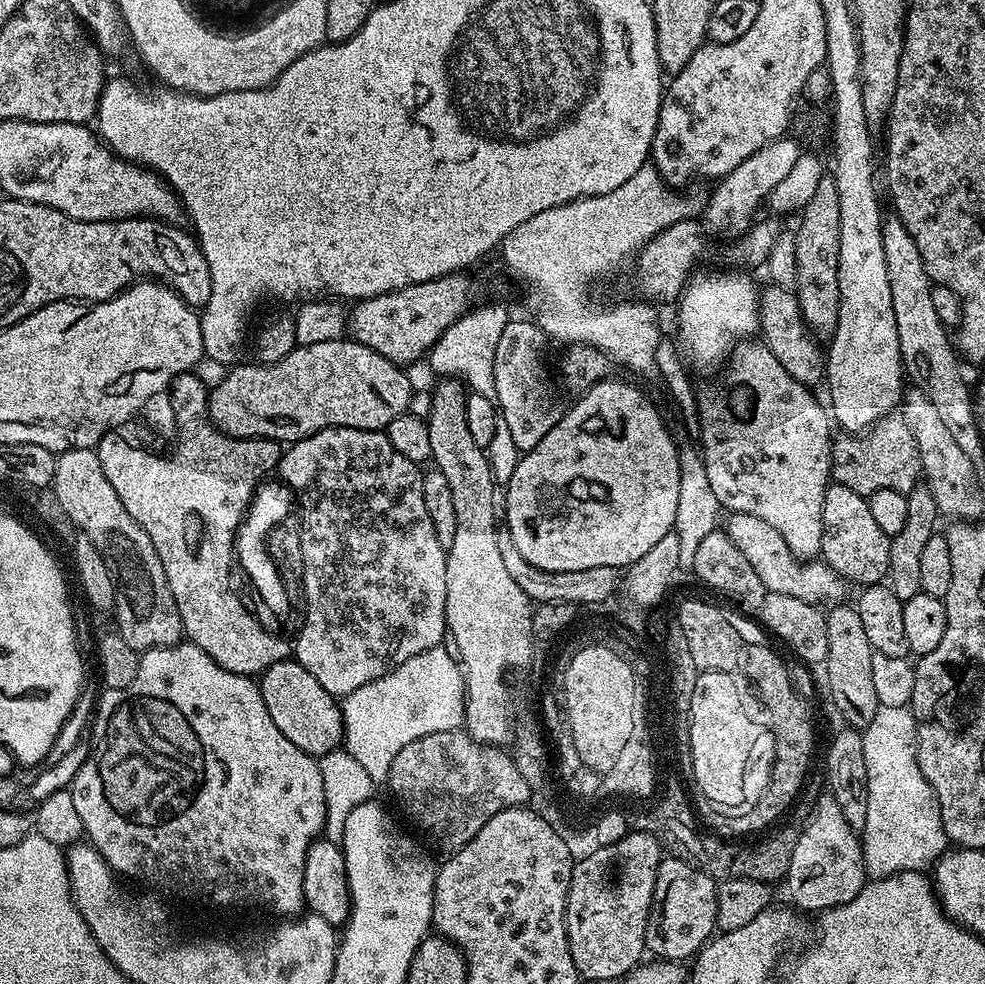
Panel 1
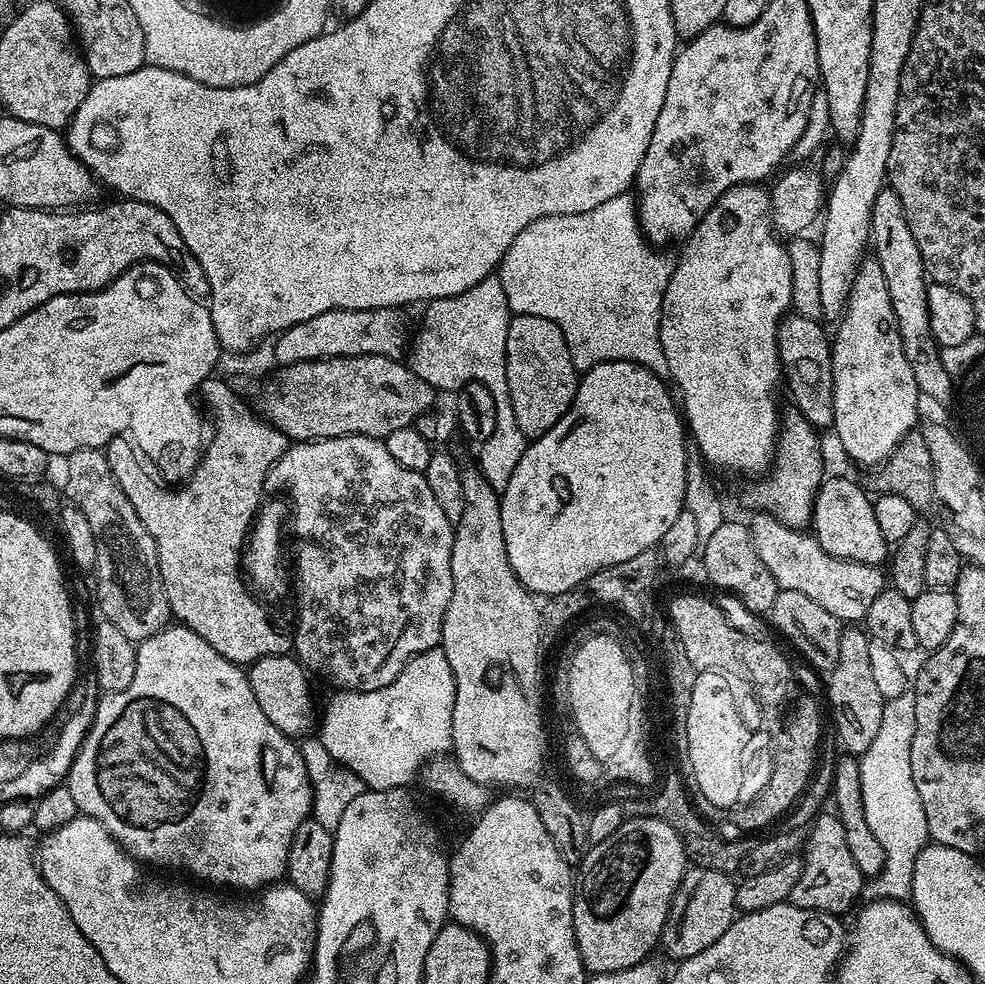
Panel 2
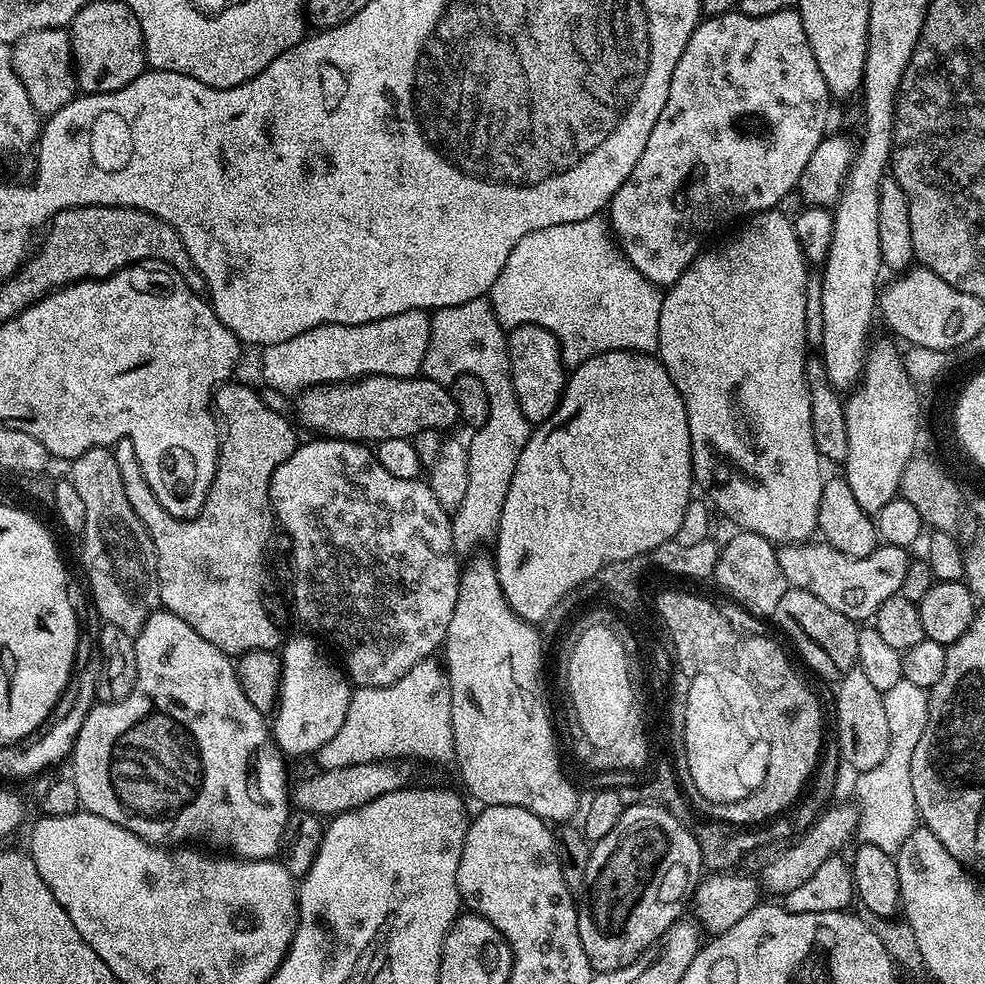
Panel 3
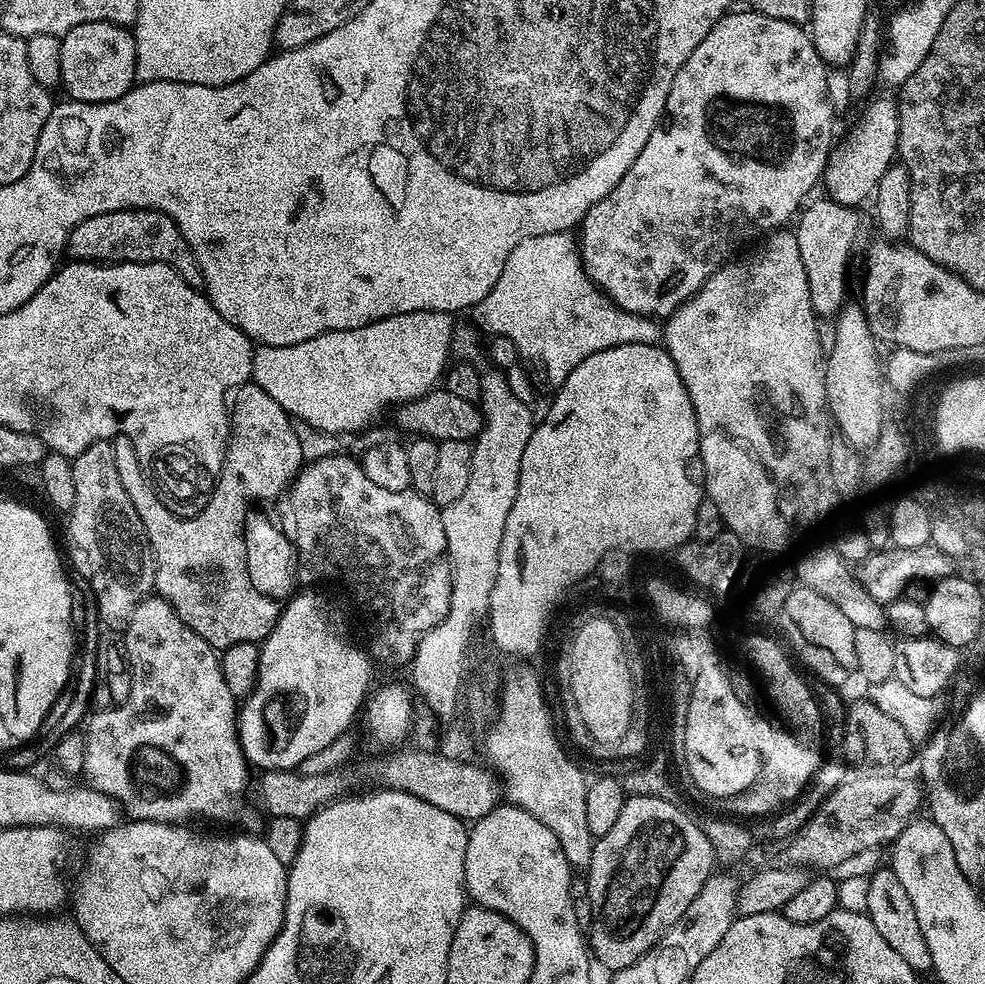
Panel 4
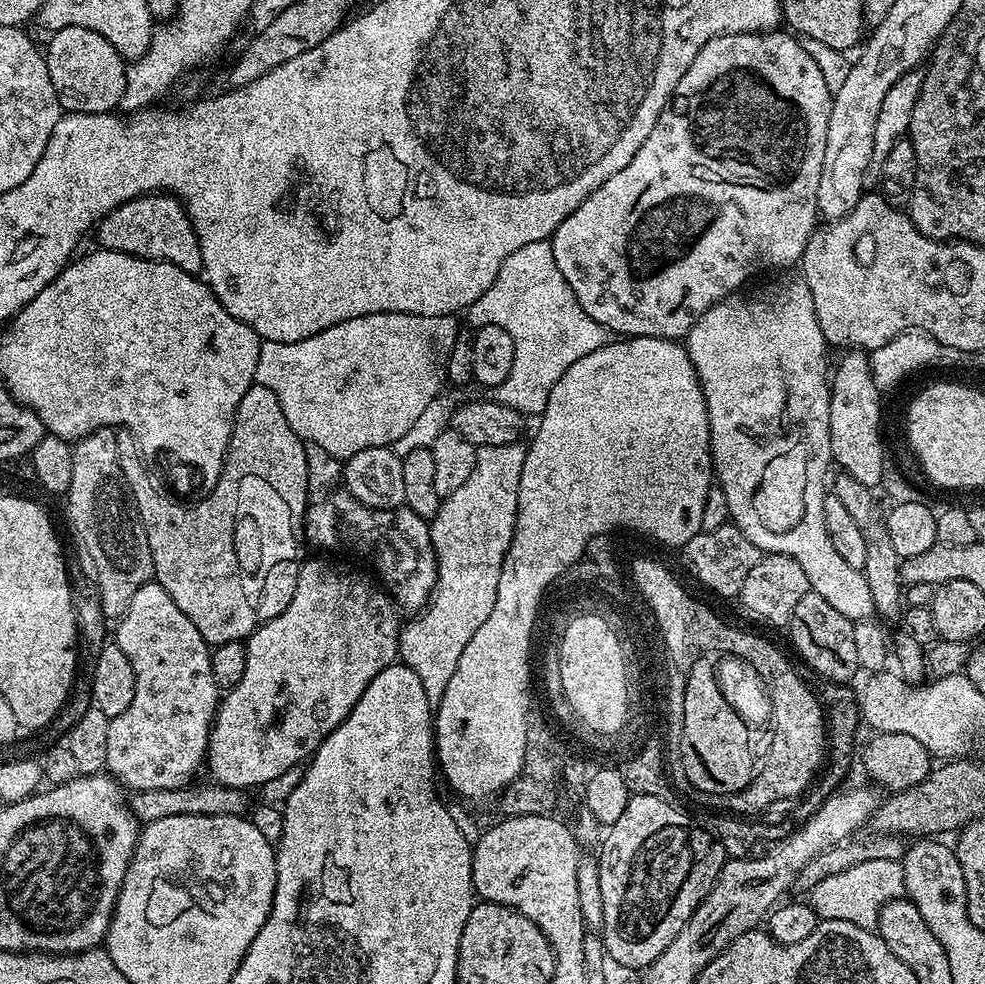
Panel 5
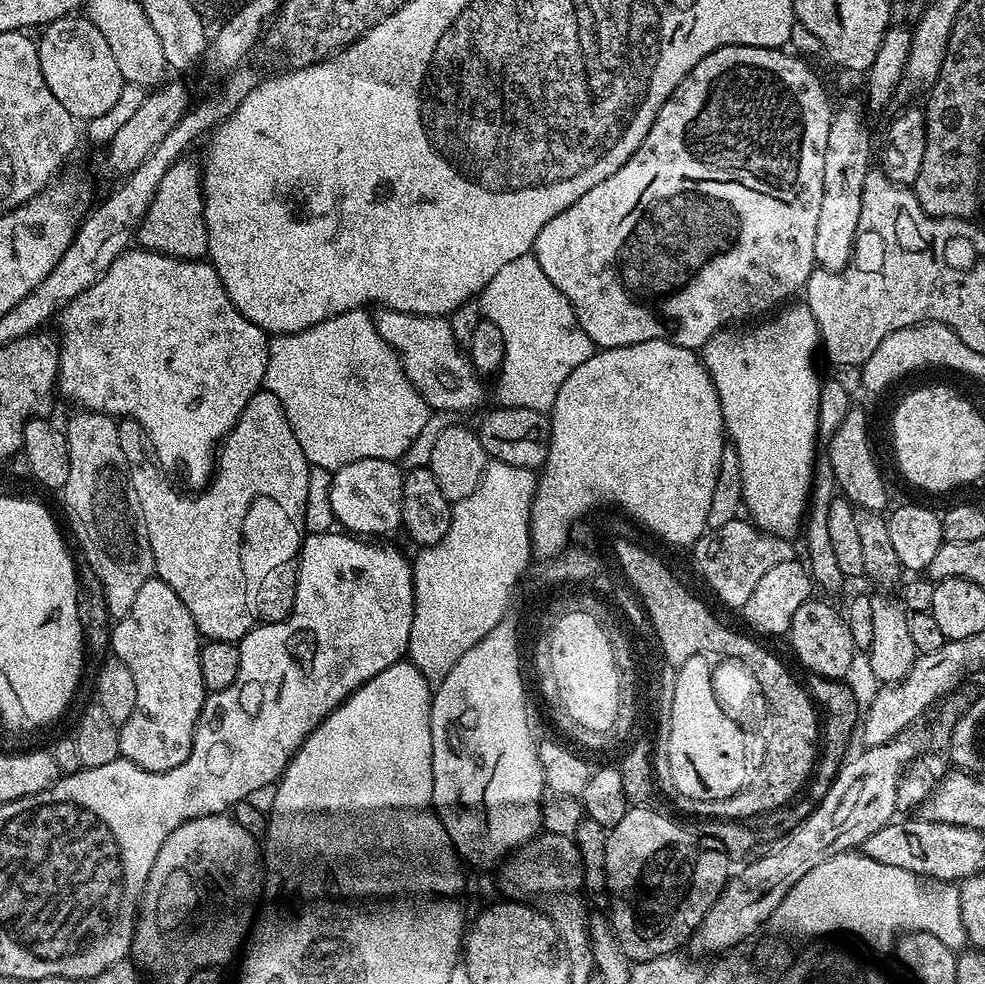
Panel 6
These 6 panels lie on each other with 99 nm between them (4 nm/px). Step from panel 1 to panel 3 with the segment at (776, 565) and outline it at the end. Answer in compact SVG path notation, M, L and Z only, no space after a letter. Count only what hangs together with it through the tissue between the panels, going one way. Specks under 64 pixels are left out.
M812 543L785 544L779 549L778 566L782 566L782 574L786 574L788 586L810 590L810 594L826 602L830 610L838 610L838 614L846 614L846 618L851 620L871 621L878 606L882 606L886 598L897 595L902 581L906 579L906 570L910 563L910 552L907 548L881 543L866 558L854 558L834 550L834 546L829 544Z

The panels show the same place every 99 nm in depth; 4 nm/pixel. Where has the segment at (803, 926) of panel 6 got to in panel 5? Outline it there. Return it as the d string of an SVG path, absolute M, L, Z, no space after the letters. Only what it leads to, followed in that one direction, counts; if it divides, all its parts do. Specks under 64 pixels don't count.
M875 860L861 862L859 866L850 866L850 870L822 878L822 882L812 888L810 903L820 920L854 922L854 926L875 929L882 906L904 895L903 863L898 860Z

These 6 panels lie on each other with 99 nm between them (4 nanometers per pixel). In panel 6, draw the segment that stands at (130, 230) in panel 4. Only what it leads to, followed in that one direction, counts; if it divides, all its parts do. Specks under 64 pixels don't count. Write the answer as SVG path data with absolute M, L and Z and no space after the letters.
M189 158L176 161L166 174L162 174L162 182L158 182L158 190L154 194L154 202L146 210L135 239L139 247L149 252L161 252L179 260L204 260L208 254L208 235L206 234L206 218L204 217L204 186L202 168Z

